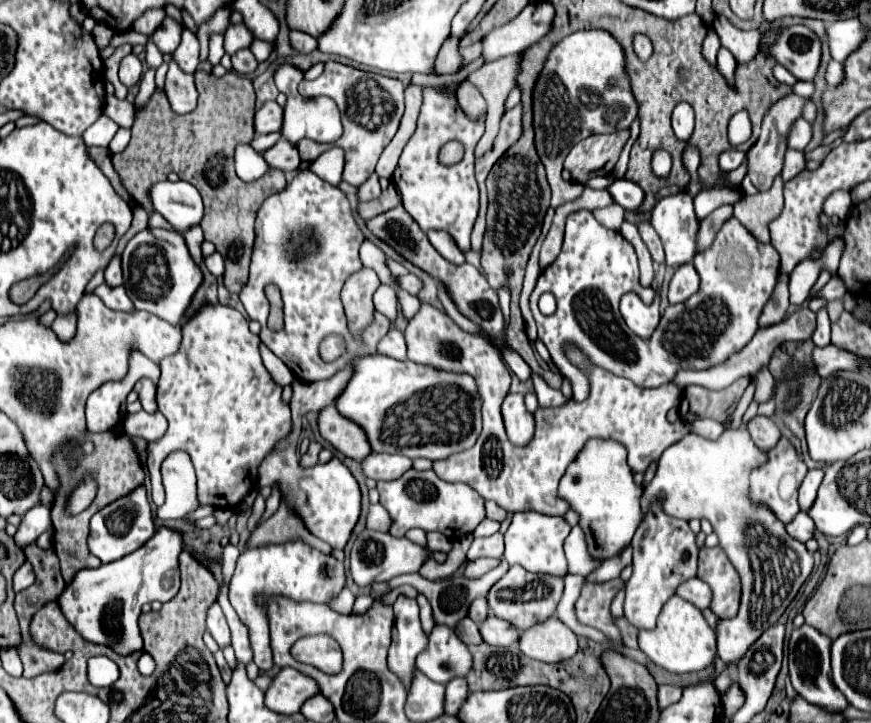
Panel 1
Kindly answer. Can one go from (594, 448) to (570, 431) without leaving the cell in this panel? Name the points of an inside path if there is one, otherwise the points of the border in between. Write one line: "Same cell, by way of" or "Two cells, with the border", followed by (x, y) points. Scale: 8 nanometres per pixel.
Two cells, with the border (563, 475), (571, 461), (577, 458), (583, 445), (592, 438), (608, 439), (622, 443), (627, 448), (628, 464), (630, 466)

